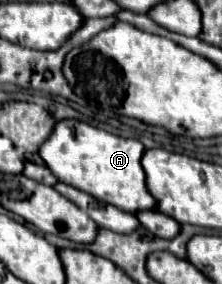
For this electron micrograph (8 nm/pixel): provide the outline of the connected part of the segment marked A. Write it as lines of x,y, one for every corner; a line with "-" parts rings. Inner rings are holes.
63,119
55,123
51,137
41,145
39,155
55,177
75,189
83,189
99,201
107,201
127,213
153,209
155,199
145,187
145,173
141,167
141,155
145,147
137,139
123,139
111,135
85,121

